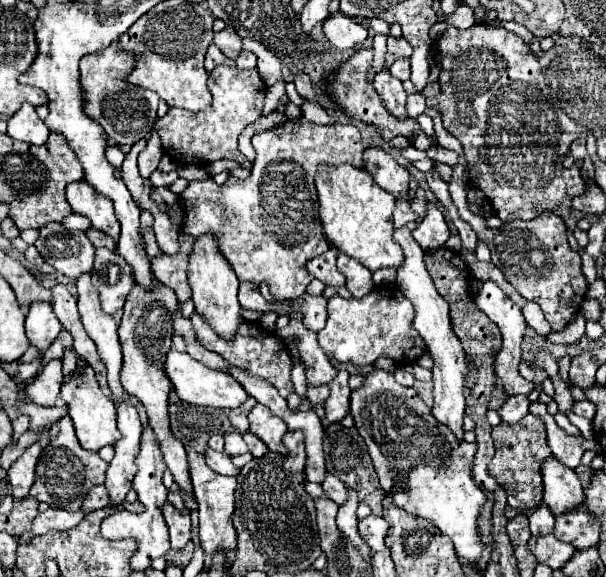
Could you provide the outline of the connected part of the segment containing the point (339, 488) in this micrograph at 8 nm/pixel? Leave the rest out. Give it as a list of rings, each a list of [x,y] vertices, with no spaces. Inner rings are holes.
[[[327,474],[325,482],[323,482],[321,486],[323,486],[325,494],[327,494],[335,504],[341,506],[341,504],[347,500],[347,486],[345,486],[341,480],[337,480],[333,474]]]

